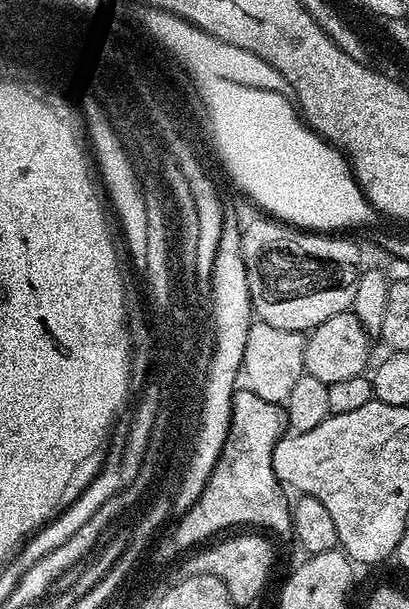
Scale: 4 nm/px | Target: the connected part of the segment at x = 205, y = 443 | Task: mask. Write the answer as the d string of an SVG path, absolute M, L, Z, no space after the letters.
M232 217L225 218L224 224L222 225L221 240L218 241L217 256L214 257L214 265L212 269L212 284L211 284L211 296L210 296L210 323L216 326L216 331L214 330L214 342L212 346L212 359L209 361L209 367L207 375L204 378L202 398L199 405L199 418L200 418L200 430L203 434L200 435L200 447L196 447L196 459L192 459L192 471L188 471L188 479L184 479L184 487L180 487L180 498L176 499L176 509L173 516L179 517L188 512L190 508L194 505L194 501L198 501L198 497L202 497L202 489L206 489L206 481L210 481L210 473L214 473L214 465L218 465L218 457L222 453L222 449L226 445L226 437L228 436L228 430L230 429L230 417L232 416L232 402L236 396L236 378L238 377L238 365L242 365L242 353L244 352L244 342L246 341L246 333L250 333L250 325L254 322L254 312L252 310L252 302L250 301L250 285L246 281L246 265L242 261L242 241L240 240L240 233L242 227L238 222L235 223Z

